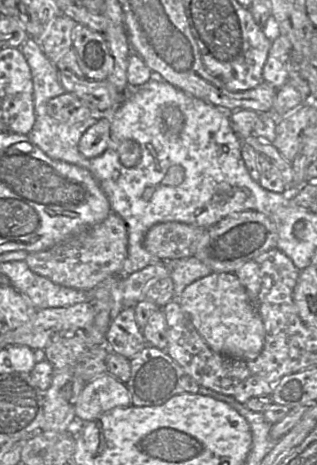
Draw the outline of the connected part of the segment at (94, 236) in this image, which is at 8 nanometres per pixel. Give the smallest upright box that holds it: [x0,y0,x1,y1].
[25,212,127,346]

